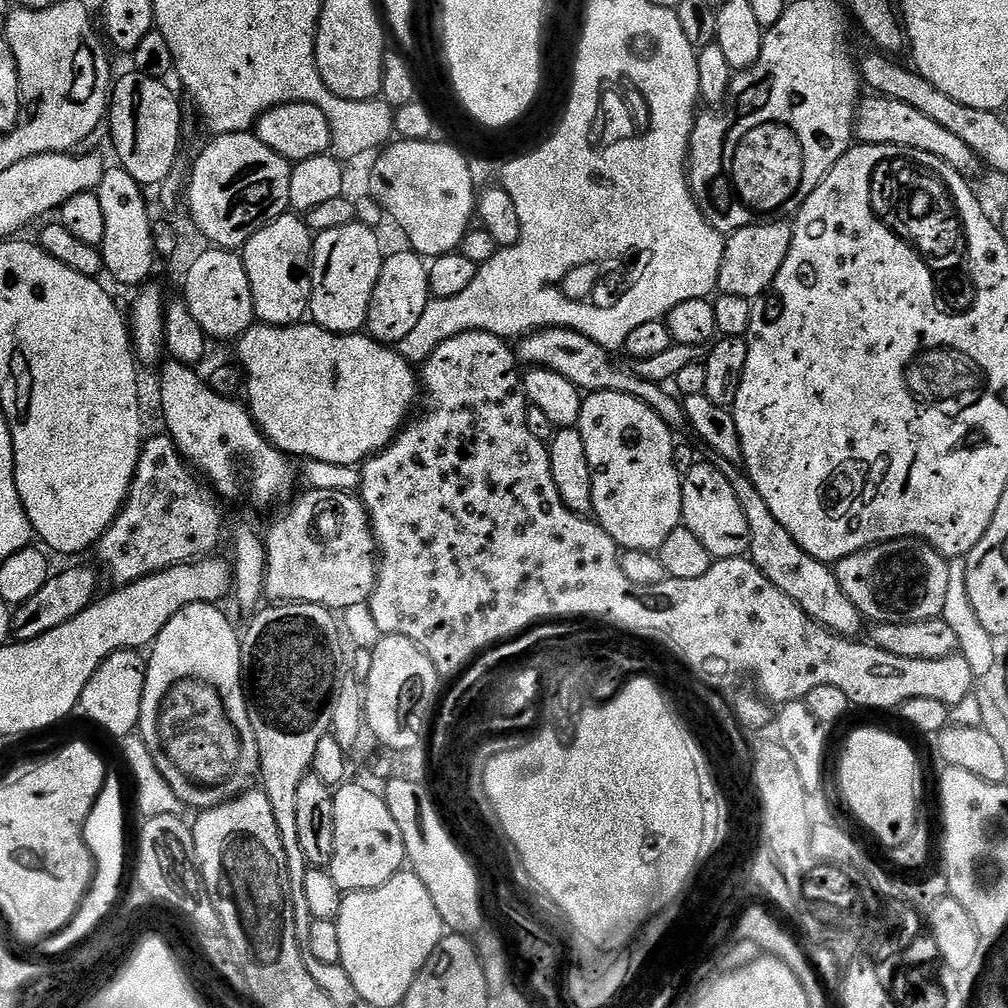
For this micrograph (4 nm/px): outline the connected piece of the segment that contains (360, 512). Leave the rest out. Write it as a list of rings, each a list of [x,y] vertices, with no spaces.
[[[305,490],[266,532],[267,599],[289,604],[317,604],[343,610],[368,603],[376,585],[378,549],[368,511],[359,495],[338,490]]]

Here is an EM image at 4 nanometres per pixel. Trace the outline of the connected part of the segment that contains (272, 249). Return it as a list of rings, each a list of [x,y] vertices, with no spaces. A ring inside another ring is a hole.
[[[285,214],[262,226],[244,243],[242,255],[259,323],[286,328],[301,323],[309,315],[313,239],[314,233],[299,215]]]

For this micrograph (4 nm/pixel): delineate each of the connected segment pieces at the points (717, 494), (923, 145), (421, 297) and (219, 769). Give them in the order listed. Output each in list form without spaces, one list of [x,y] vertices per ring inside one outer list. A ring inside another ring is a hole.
[[[707,462],[693,466],[682,476],[682,524],[696,535],[698,542],[710,550],[713,560],[725,560],[735,556],[748,556],[750,526],[733,487],[722,474]]]
[[[872,94],[869,97],[869,100],[868,97],[861,99],[856,110],[854,136],[859,143],[893,144],[922,150],[926,154],[934,154],[934,158],[942,158],[942,162],[954,166],[954,170],[958,170],[958,174],[965,178],[972,178],[982,168],[982,162],[974,154],[974,150],[970,150],[970,146],[966,146],[962,138],[950,134],[950,130],[945,130],[943,126],[938,126],[934,118],[926,118],[922,110],[914,110],[914,106],[906,106],[906,102],[891,100],[888,96]]]
[[[411,250],[396,252],[393,256],[385,255],[384,265],[378,274],[378,282],[374,286],[374,294],[370,298],[367,335],[379,344],[399,346],[402,338],[406,338],[406,334],[414,330],[418,318],[422,318],[422,310],[426,310],[429,299],[428,264],[425,257]]]
[[[191,604],[182,610],[178,610],[178,614],[174,614],[174,618],[170,618],[170,622],[166,622],[166,626],[158,634],[158,638],[150,648],[152,657],[149,655],[146,660],[148,677],[144,683],[144,697],[142,698],[138,735],[149,748],[158,770],[161,771],[163,778],[166,778],[166,782],[170,784],[170,789],[174,790],[174,794],[181,799],[185,806],[189,809],[196,808],[195,810],[213,808],[219,804],[226,803],[228,800],[235,800],[241,792],[248,791],[249,788],[257,783],[260,774],[258,738],[254,738],[254,726],[250,726],[248,699],[244,693],[244,671],[242,670],[242,658],[240,657],[242,636],[238,628],[236,632],[235,626],[228,621],[227,614],[219,612],[220,610],[215,604]]]

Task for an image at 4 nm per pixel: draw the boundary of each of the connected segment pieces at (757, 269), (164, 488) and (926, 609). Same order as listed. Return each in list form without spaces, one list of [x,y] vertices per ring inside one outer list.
[[[780,218],[751,224],[731,233],[724,242],[717,289],[726,296],[737,296],[750,301],[760,298],[767,288],[769,291],[775,285],[778,270],[782,270],[782,262],[786,262],[786,254],[790,254],[791,241],[792,224]]]
[[[149,435],[145,439],[144,447],[140,449],[138,466],[128,497],[124,499],[124,506],[100,539],[99,567],[101,569],[104,567],[108,571],[109,578],[113,580],[111,583],[119,586],[133,584],[143,576],[173,568],[176,564],[186,564],[213,555],[220,544],[220,535],[224,532],[224,520],[220,514],[219,503],[221,504],[221,501],[214,495],[213,489],[201,483],[197,473],[180,455],[171,436]]]
[[[909,538],[871,544],[835,561],[834,571],[838,586],[865,621],[889,624],[941,618],[949,585],[948,565],[946,557],[925,540]]]

